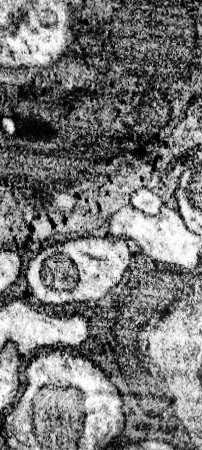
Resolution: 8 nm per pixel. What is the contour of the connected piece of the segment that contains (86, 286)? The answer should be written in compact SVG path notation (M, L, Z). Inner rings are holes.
M75 238L63 244L41 250L29 260L25 278L33 288L33 294L51 306L63 306L71 302L89 302L103 298L113 286L119 284L123 272L129 266L129 248L125 240L109 238Z

